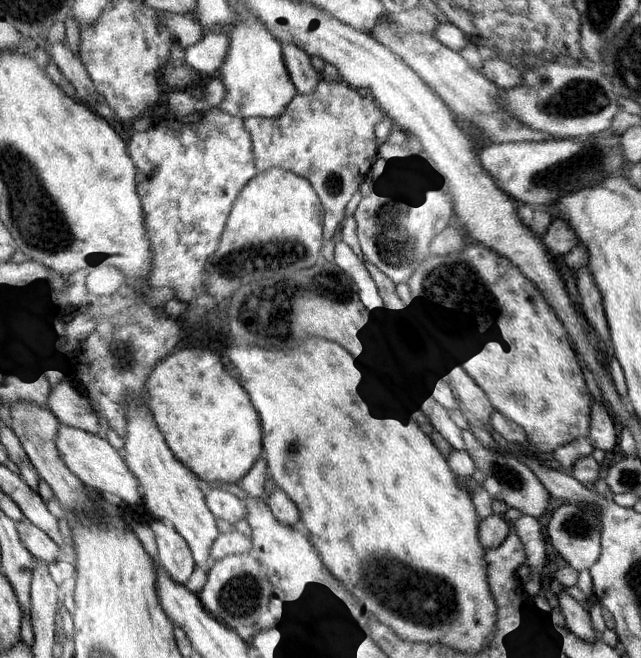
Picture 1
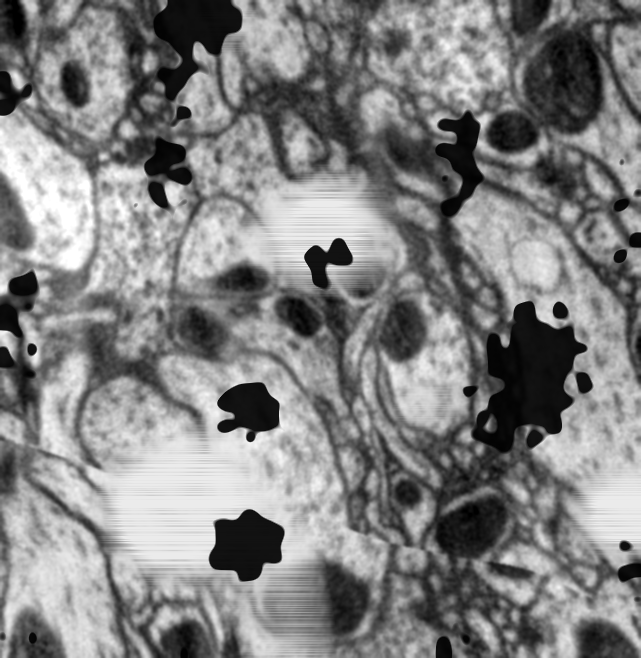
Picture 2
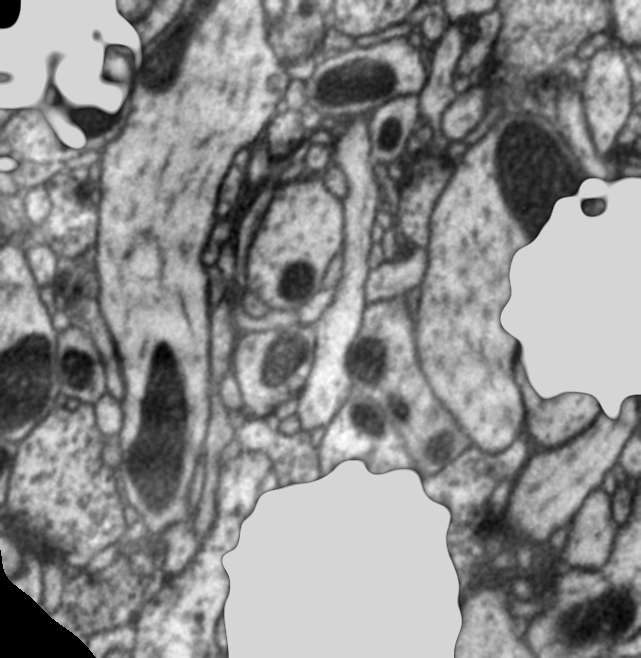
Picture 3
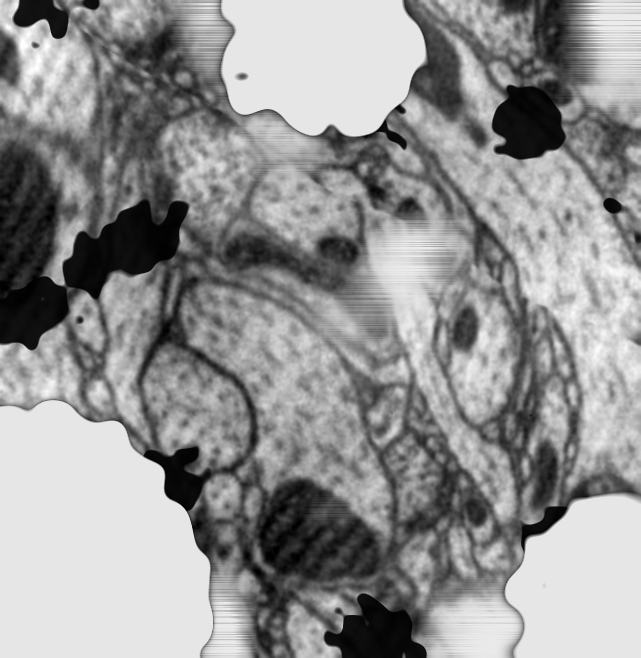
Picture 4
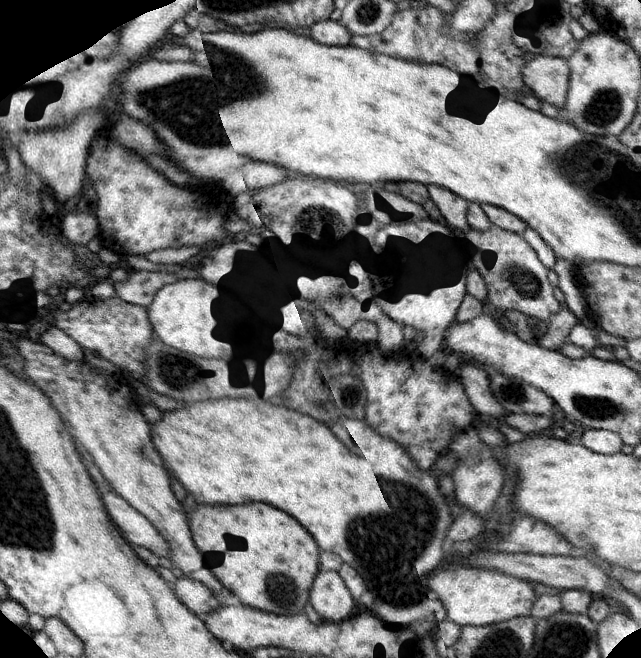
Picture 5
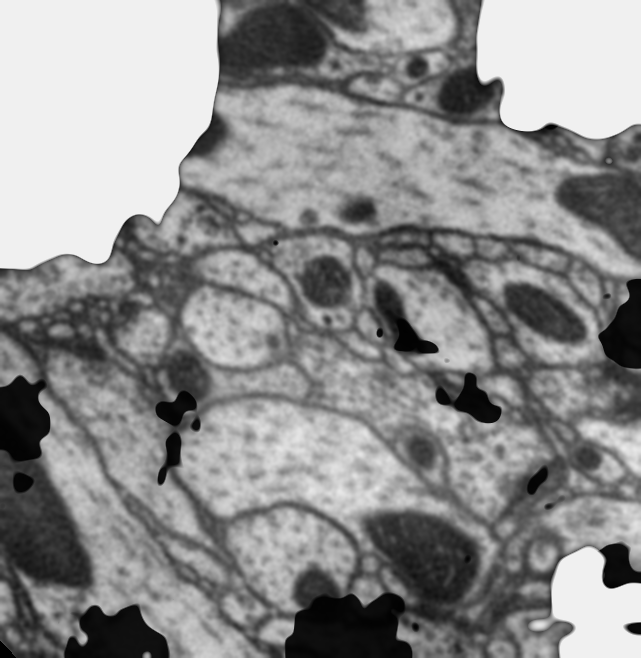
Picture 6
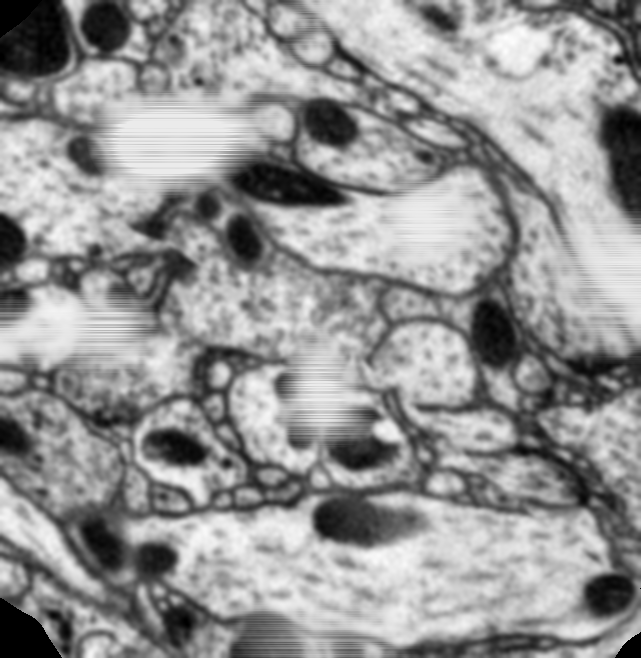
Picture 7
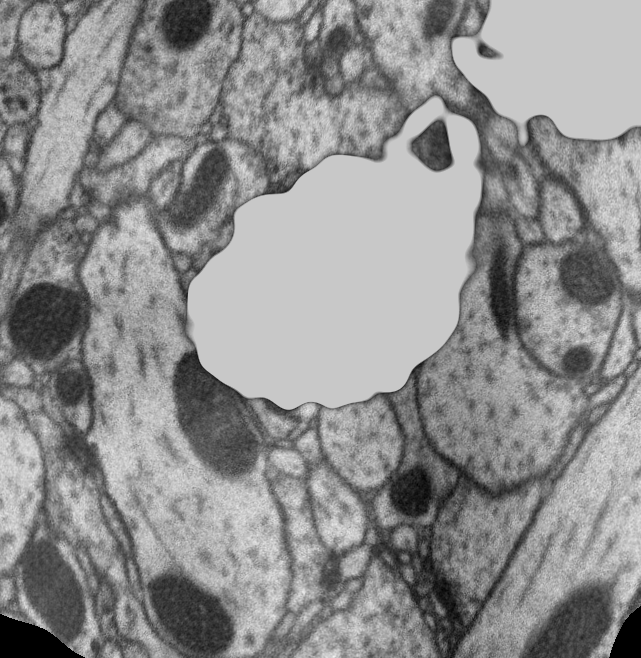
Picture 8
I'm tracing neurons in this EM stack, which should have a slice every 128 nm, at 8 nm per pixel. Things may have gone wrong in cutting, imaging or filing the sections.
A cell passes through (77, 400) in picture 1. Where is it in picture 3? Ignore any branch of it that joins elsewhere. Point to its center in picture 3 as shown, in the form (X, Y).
(634, 456)

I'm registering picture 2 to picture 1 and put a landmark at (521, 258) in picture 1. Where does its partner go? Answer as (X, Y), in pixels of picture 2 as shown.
(462, 300)

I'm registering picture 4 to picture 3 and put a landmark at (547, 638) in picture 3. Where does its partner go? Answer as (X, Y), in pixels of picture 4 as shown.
(41, 202)

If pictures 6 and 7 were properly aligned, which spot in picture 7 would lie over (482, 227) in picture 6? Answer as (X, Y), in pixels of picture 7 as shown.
(227, 516)

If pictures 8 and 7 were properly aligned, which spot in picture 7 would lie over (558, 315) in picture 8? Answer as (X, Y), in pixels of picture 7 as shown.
(367, 157)

